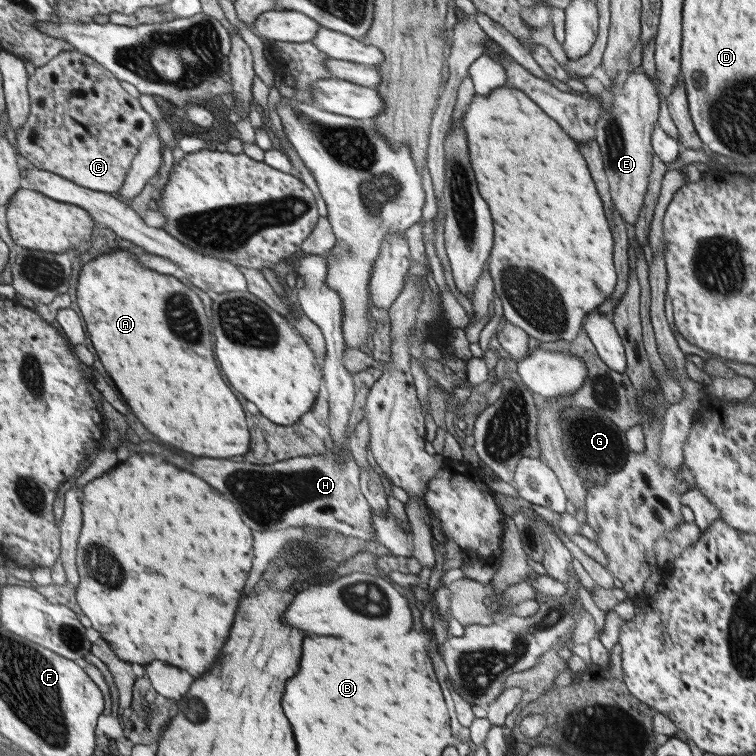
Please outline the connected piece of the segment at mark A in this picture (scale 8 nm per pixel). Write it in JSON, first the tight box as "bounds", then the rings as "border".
{"bounds":[76,249,251,458],"border":[[[113,249],[109,254],[100,254],[83,265],[76,296],[97,354],[105,362],[111,378],[115,378],[117,388],[123,392],[137,418],[147,424],[149,432],[195,456],[233,458],[249,452],[251,434],[245,410],[221,376],[213,354],[211,318],[205,314],[201,298],[191,288],[173,275],[159,274],[143,266],[137,255]]]}

